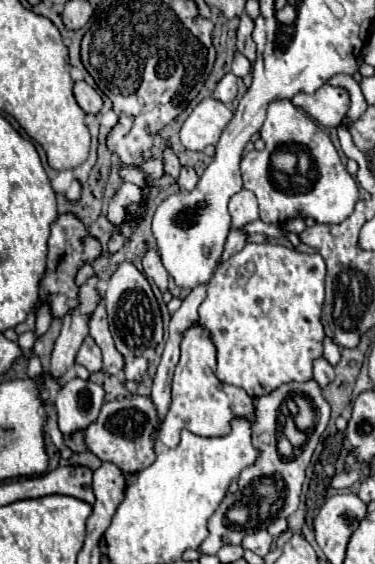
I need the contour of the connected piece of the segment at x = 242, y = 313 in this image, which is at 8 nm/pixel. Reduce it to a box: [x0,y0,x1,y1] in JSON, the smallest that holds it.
[198,244,326,398]

